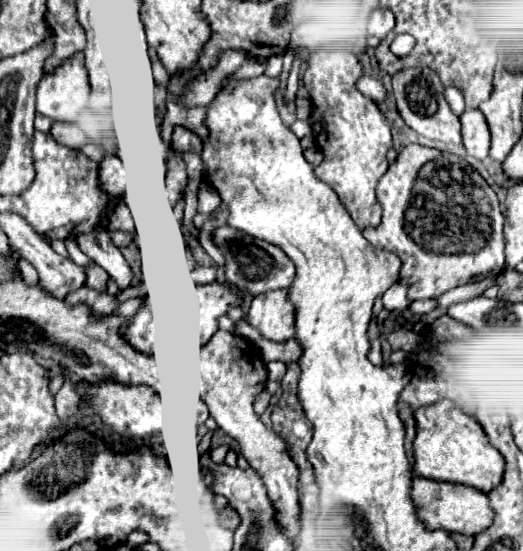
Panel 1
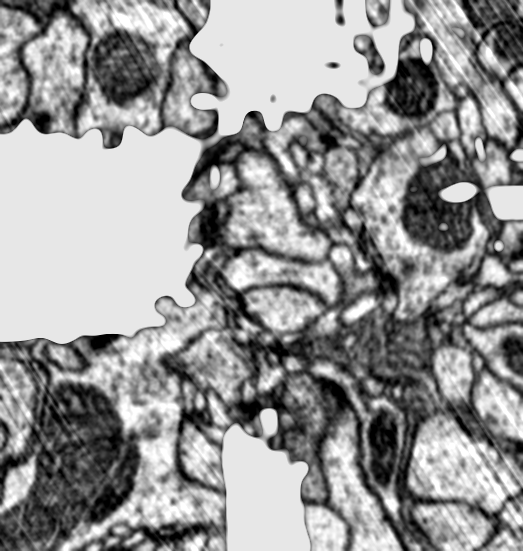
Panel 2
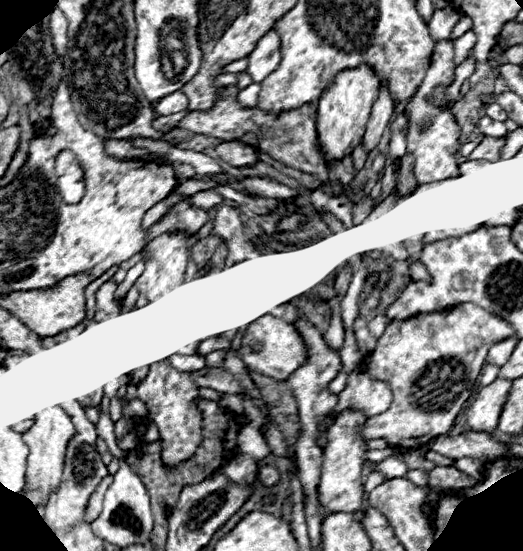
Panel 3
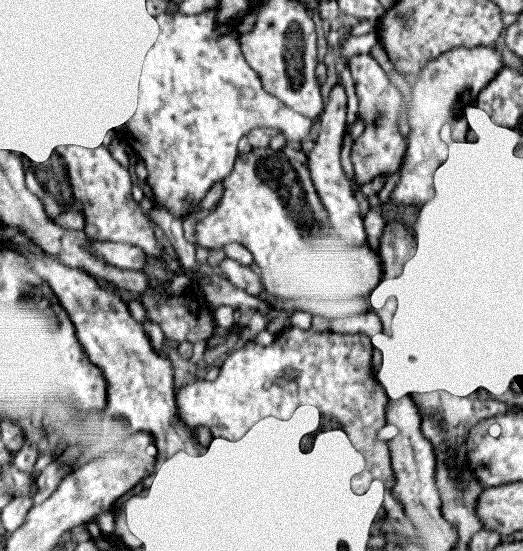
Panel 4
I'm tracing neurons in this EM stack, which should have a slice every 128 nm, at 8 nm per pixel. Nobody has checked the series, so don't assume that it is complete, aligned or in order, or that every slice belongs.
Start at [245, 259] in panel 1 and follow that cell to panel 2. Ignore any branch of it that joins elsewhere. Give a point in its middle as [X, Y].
[253, 268]

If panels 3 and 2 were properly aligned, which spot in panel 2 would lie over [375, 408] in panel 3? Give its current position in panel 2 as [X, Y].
[416, 270]

